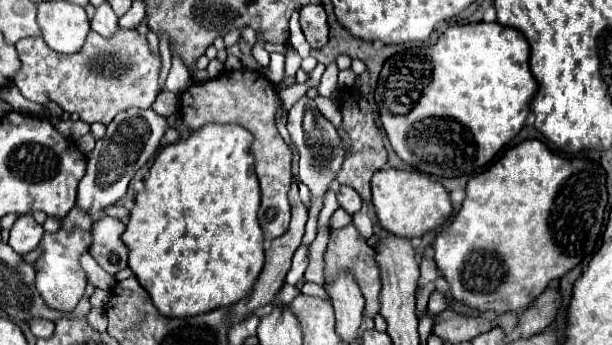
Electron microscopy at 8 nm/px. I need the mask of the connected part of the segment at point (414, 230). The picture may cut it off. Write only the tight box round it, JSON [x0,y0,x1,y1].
[371,167,453,237]

